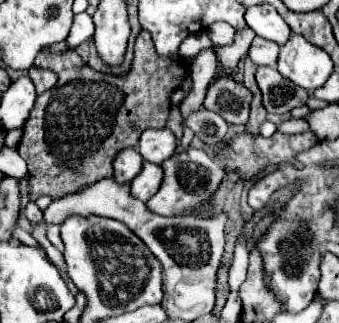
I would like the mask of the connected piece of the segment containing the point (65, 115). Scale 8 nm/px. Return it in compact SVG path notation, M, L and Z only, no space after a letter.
M140 30L134 42L134 62L126 76L114 76L92 70L82 62L80 54L66 50L60 54L40 52L36 64L52 68L58 72L58 84L36 98L36 104L30 112L30 118L24 124L24 136L18 144L18 154L28 162L28 196L36 200L44 194L58 198L66 192L74 192L84 184L92 184L102 178L112 176L114 156L128 146L136 146L140 134L146 128L164 128L168 120L168 96L182 86L188 76L188 64L184 58L160 56L154 48L154 42L146 30Z

